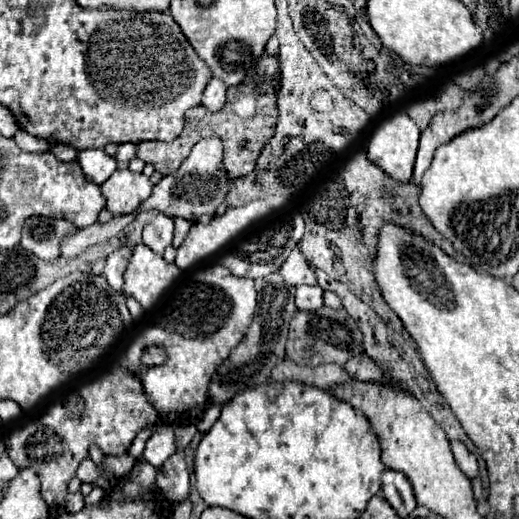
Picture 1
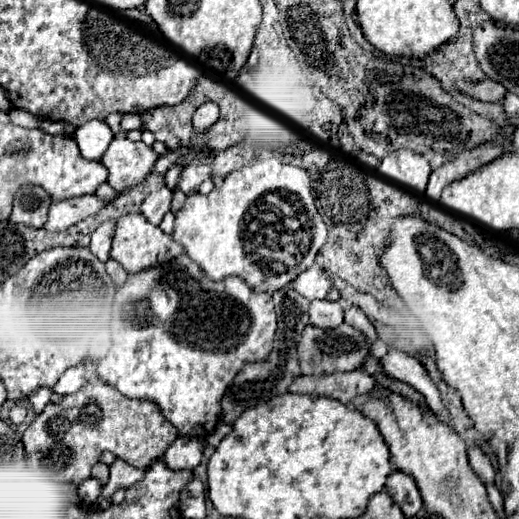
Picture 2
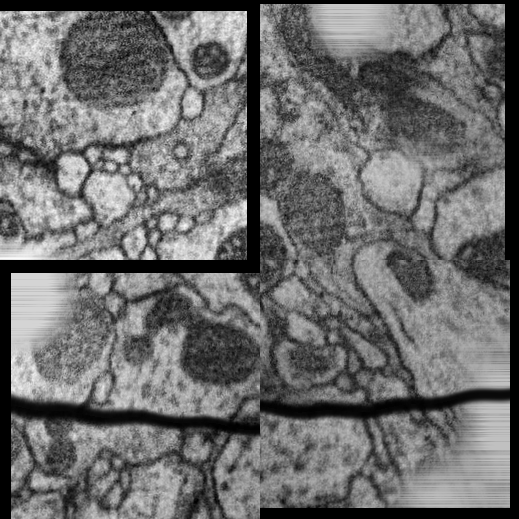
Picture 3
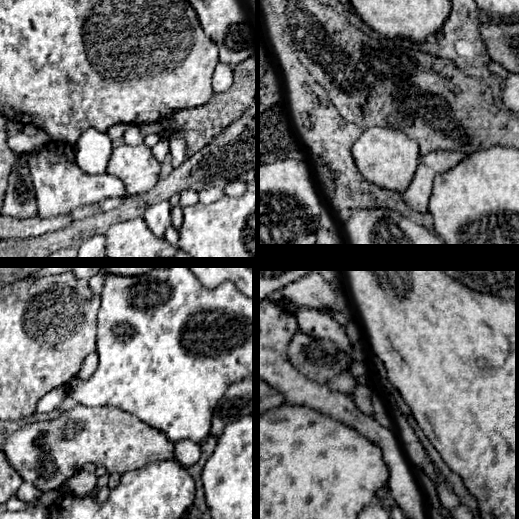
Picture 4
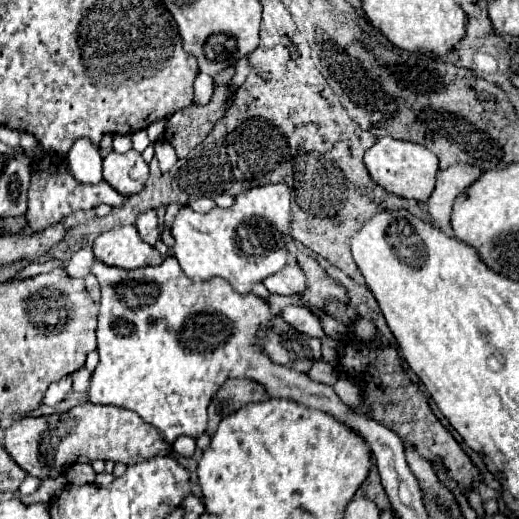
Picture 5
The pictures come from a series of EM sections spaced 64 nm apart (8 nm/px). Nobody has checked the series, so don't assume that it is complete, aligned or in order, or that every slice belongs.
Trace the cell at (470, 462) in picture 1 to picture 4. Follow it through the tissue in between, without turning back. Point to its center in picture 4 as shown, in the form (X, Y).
(462, 515)

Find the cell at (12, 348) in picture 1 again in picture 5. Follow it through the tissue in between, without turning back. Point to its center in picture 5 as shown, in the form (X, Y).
(25, 335)

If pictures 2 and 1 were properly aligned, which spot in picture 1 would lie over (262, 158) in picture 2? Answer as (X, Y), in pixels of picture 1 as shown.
(267, 196)

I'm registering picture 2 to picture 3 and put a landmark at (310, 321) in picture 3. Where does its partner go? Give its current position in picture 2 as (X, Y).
(323, 305)

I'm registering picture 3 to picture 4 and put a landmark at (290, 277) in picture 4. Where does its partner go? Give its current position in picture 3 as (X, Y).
(267, 274)

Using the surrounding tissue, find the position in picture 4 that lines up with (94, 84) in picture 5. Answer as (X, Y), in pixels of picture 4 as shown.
(102, 77)

